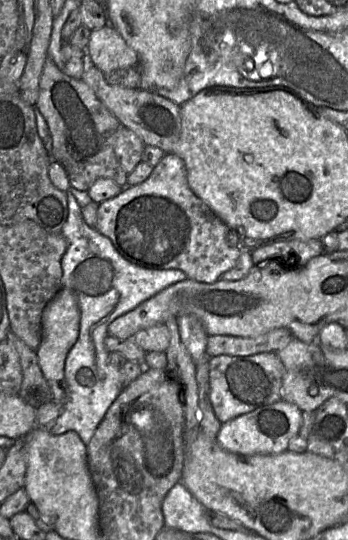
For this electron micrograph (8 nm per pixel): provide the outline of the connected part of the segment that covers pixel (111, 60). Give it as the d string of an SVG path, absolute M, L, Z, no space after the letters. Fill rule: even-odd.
M110 24L91 30L86 54L104 74L117 69L137 67L139 63L137 52Z

